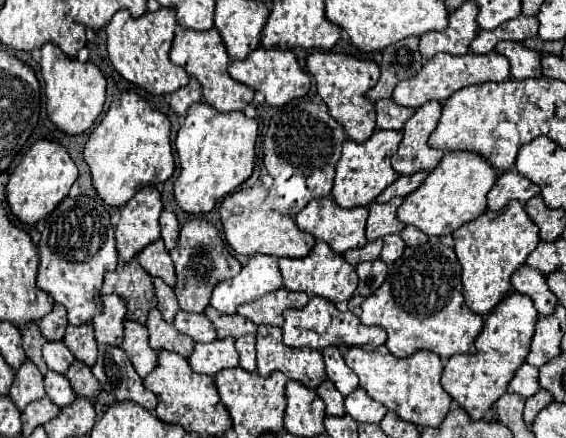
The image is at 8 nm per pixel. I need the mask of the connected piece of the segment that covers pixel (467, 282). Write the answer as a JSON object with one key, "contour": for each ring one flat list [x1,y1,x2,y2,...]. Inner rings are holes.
{"contour":[[511,201,507,207,503,207,503,211,485,211,481,217,465,223,463,227,459,227,453,233,455,239,455,253,457,259,463,267,461,271,461,283,463,283,463,297,467,307,473,313,479,315,489,315,499,301,503,301,509,291,511,291,511,275,525,263,527,255,535,251,535,247,539,245,539,227,529,219,529,215,525,213,523,205,517,201]]}

